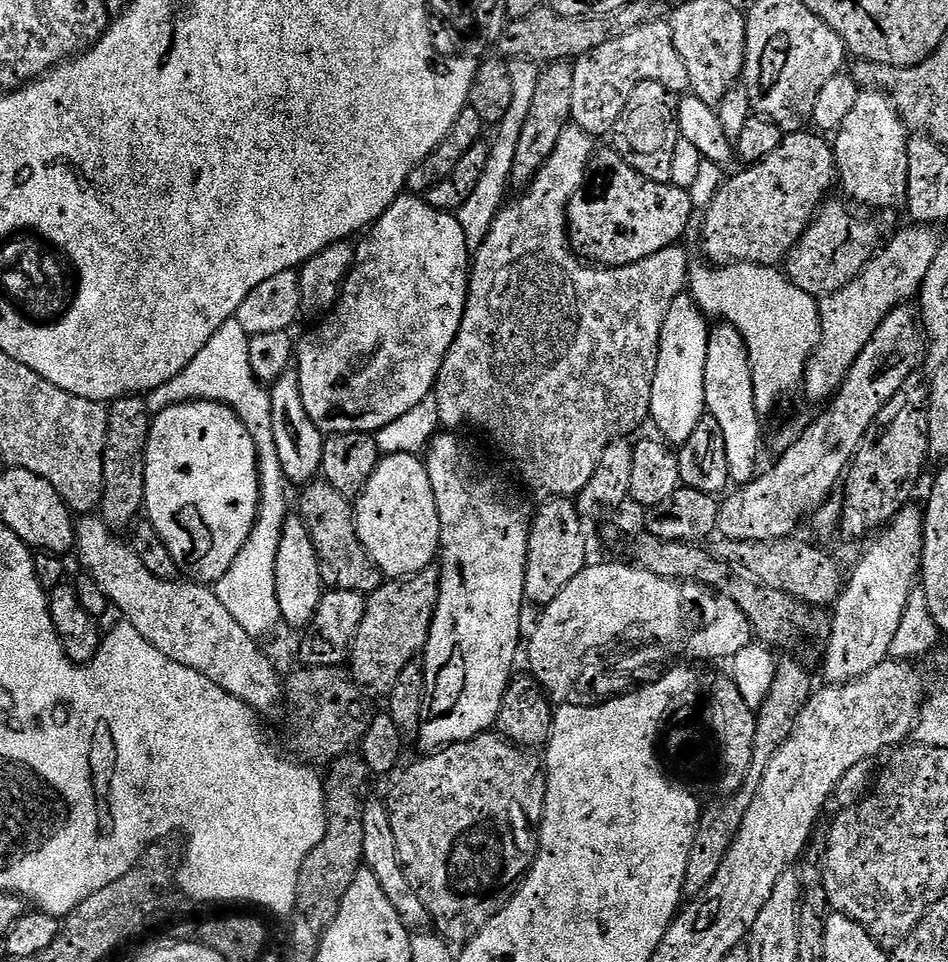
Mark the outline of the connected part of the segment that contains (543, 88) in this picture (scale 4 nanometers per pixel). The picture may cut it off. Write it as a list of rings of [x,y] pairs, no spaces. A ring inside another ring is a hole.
[[[552,62],[541,71],[534,102],[531,103],[530,114],[522,129],[518,141],[517,154],[514,156],[511,183],[527,186],[539,174],[540,168],[558,144],[558,138],[564,128],[569,127],[572,115],[572,91],[574,90],[574,74],[572,64],[568,62]]]

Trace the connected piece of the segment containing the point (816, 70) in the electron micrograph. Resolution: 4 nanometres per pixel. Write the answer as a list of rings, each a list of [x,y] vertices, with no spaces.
[[[798,8],[798,12],[794,14],[794,34],[820,36],[820,40],[780,40],[778,36],[772,36],[772,40],[744,40],[742,84],[751,96],[751,111],[757,116],[772,121],[784,134],[801,131],[811,121],[814,102],[822,86],[826,86],[830,78],[841,75],[843,68],[840,67],[844,64],[844,56],[846,57],[842,37],[825,20],[805,8]]]

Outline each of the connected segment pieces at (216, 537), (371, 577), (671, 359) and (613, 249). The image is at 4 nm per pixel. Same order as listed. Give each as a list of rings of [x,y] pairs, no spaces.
[[[185,402],[155,413],[144,451],[143,511],[179,571],[189,581],[212,586],[222,578],[222,574],[226,574],[226,570],[230,570],[230,562],[238,558],[238,550],[242,550],[246,538],[250,538],[256,513],[260,511],[260,485],[256,444],[252,437],[237,430],[232,436],[232,444],[228,444],[228,428],[223,418],[207,416],[200,412],[200,408],[199,403]]]
[[[323,478],[313,479],[303,485],[300,496],[299,519],[304,522],[305,530],[308,531],[310,541],[313,542],[314,553],[317,555],[318,570],[321,571],[321,582],[325,589],[337,588],[341,594],[357,592],[359,596],[369,597],[372,593],[380,589],[382,577],[377,568],[372,567],[372,561],[364,553],[364,548],[360,540],[356,537],[356,521],[354,519],[354,508],[350,503],[349,497],[338,494],[334,486],[330,486]]]
[[[681,294],[672,300],[659,332],[658,362],[651,382],[651,417],[661,439],[679,448],[690,438],[698,422],[705,419],[705,368],[709,353],[709,323],[689,295]]]
[[[605,146],[593,155],[584,175],[582,186],[568,206],[570,240],[588,240],[588,257],[596,256],[596,266],[621,268],[624,260],[616,260],[624,248],[632,248],[632,256],[644,259],[658,254],[658,250],[675,247],[687,232],[692,220],[692,194],[671,182],[659,184],[635,172],[617,149]]]

